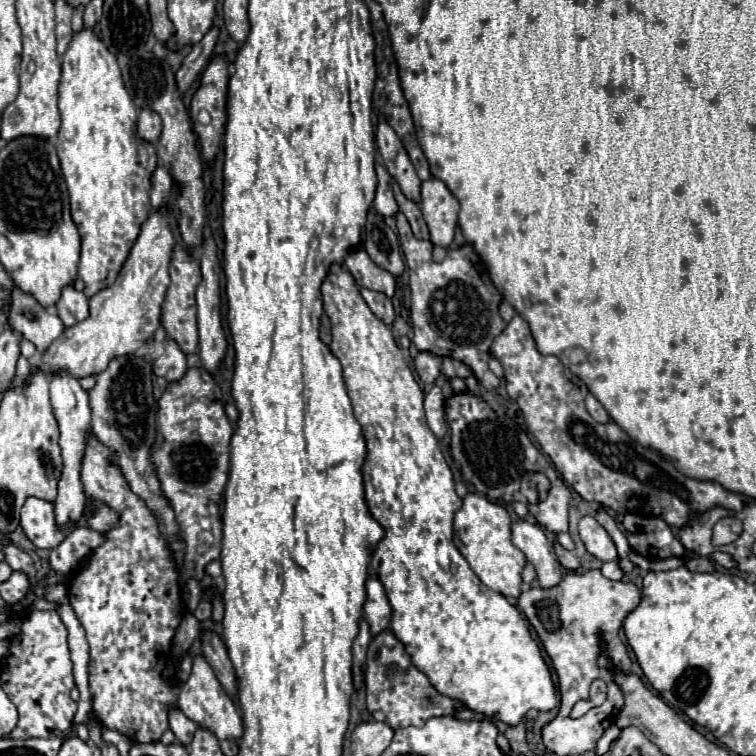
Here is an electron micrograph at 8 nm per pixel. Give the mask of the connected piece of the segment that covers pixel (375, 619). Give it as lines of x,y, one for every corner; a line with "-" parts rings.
373,576
367,580
367,600
363,604
363,612
365,612
365,620
371,626
373,636
375,636
375,632
381,632
383,628
389,628
391,604
387,600
383,584

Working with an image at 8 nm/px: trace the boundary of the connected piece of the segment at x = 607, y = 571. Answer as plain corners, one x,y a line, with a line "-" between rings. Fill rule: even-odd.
617,560
605,562
603,568
601,568
601,572
603,572
603,576
609,578
609,580
623,580
623,570
621,570
621,566
619,566

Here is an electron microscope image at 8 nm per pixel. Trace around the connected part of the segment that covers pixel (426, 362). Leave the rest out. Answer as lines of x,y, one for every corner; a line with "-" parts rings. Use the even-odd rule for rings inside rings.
419,352
415,358
415,370
425,384
433,384
441,374
441,358
431,352

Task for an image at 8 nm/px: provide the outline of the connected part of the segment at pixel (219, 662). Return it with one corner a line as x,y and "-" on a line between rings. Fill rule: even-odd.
205,632
201,636
201,640
203,640
205,660
215,670
215,676
217,676
219,684
223,686
223,690
229,694
229,698
235,702
235,706
239,706
239,680
235,676
229,656
227,656
225,644
221,642
221,638
215,632

